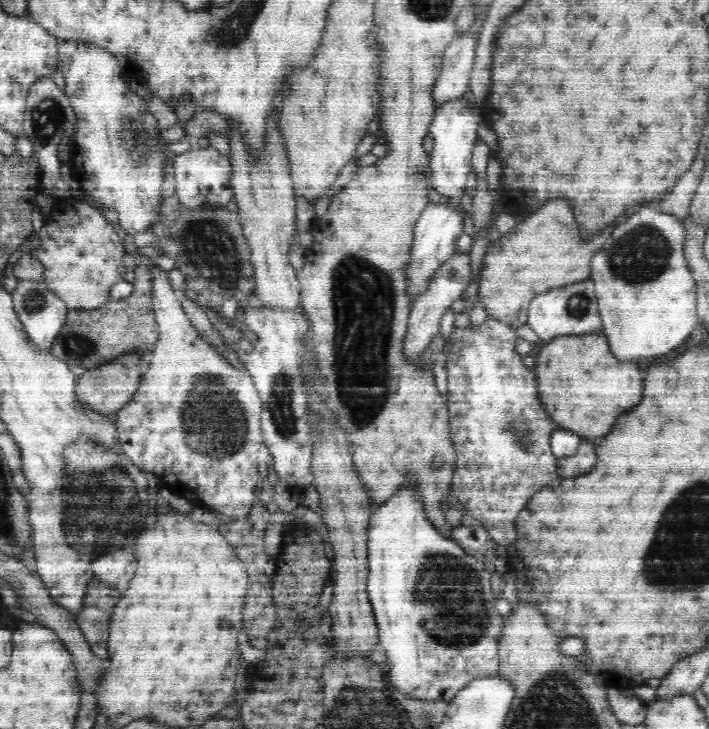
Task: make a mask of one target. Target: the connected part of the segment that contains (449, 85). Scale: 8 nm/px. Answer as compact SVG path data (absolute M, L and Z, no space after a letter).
M467 31L457 35L447 47L441 74L432 88L437 110L449 103L456 103L463 98L464 92L468 92L478 39L478 34Z

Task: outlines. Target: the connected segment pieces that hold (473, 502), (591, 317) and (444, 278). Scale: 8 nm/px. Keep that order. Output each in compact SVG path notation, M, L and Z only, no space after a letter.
M489 317L476 328L454 328L450 336L452 348L445 360L449 436L456 449L456 464L450 485L467 513L480 522L497 545L506 547L517 540L515 523L520 510L524 510L528 500L542 486L556 478L559 460L548 446L550 434L558 426L552 426L552 418L548 418L540 402L536 402L536 378L532 378L530 368L526 368L522 355L516 352L516 340L514 328Z
M584 279L575 285L566 285L540 293L533 298L528 307L527 323L541 340L551 341L556 337L584 336L592 333L604 333L604 327L598 311L598 296L594 292L594 281Z
M470 252L466 254L453 254L448 261L431 276L430 286L428 290L416 298L412 304L409 315L408 328L404 344L402 344L402 353L410 359L410 361L420 358L424 349L430 344L433 336L436 336L440 330L440 321L446 310L454 304L455 300L462 298L462 292L472 276L472 263L470 263Z

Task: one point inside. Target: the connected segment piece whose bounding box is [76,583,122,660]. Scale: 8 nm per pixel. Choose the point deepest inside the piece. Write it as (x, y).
(99, 602)

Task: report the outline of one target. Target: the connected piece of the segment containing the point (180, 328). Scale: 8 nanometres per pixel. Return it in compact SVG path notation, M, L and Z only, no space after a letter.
M154 262L151 264L149 272L151 272L152 276L153 312L156 314L159 338L155 341L153 351L150 353L151 361L141 386L134 393L132 400L116 412L116 428L121 447L128 455L128 458L131 458L132 462L136 463L136 466L139 466L142 471L155 474L159 478L161 484L165 485L173 494L183 496L191 502L199 502L203 506L215 511L219 516L227 519L227 521L231 521L234 518L244 518L249 514L251 506L256 502L256 486L258 486L258 482L260 482L258 468L254 468L254 466L258 466L258 454L260 454L260 452L256 452L256 448L258 448L258 444L263 441L260 424L260 395L257 393L256 387L252 385L252 377L250 374L248 374L246 370L240 371L240 369L228 363L227 359L224 358L222 354L219 354L214 346L211 346L210 341L206 341L204 335L200 335L200 331L192 325L191 320L188 319L188 316L183 311L183 305L174 297L174 291L172 291L170 281L168 280L168 271L160 268Z

